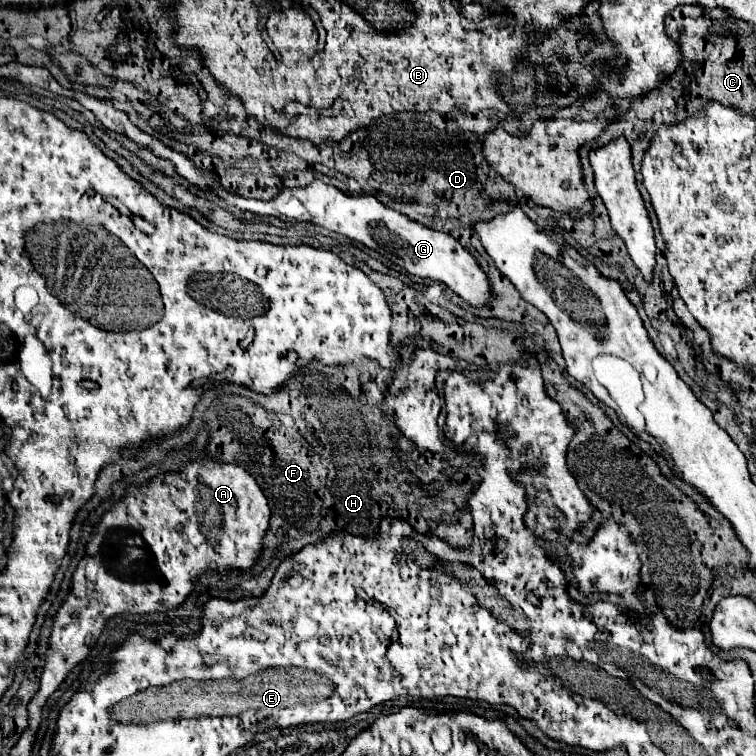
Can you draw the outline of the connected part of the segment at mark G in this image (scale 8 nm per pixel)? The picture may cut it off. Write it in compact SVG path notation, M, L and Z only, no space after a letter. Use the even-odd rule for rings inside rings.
M104 123L104 127L112 127L112 131L124 131L132 141L136 143L148 143L148 147L164 157L170 159L176 165L176 171L180 177L188 179L192 185L200 185L200 187L214 187L216 193L228 201L228 205L236 205L242 211L252 211L252 213L260 213L260 215L276 215L284 221L312 221L314 225L326 227L330 231L342 233L346 237L350 237L352 241L358 241L374 251L378 251L380 255L384 255L386 259L390 259L392 263L404 267L408 273L416 275L416 277L428 277L428 279L438 279L444 285L448 285L454 293L458 293L464 301L468 301L472 307L482 307L488 299L490 299L490 287L488 287L488 279L484 275L484 271L478 267L476 259L450 235L430 229L394 209L390 209L388 205L380 203L374 195L346 195L340 189L336 189L334 185L326 185L322 181L312 181L306 187L282 187L280 193L274 199L262 201L262 199L246 199L240 197L236 193L226 191L206 169L198 169L188 155L174 151L170 147L166 147L162 141L158 141L154 135L144 133L142 129L138 129L134 123Z

